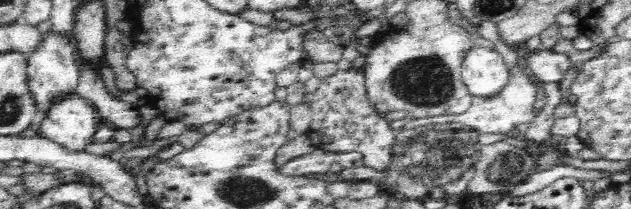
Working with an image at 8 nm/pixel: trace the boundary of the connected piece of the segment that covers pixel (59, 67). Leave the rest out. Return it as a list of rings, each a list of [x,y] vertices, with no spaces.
[[[52,30],[49,31],[45,36],[43,46],[39,46],[28,57],[28,87],[33,101],[35,101],[35,109],[37,109],[29,133],[35,134],[40,129],[42,120],[55,105],[58,105],[58,102],[76,93],[78,76],[79,69],[75,64],[75,55],[73,55],[73,46],[70,41],[67,38],[60,38]]]

